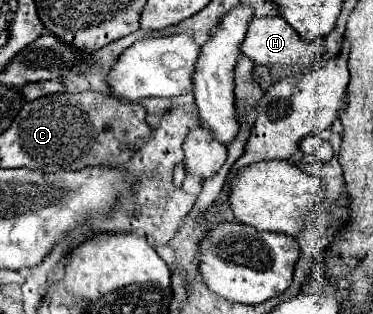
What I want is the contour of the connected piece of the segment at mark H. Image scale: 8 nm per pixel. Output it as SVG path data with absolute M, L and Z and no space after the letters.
M254 17L250 21L248 27L248 35L242 43L242 53L254 61L256 65L274 69L274 67L282 67L282 65L304 65L304 67L312 67L316 63L316 59L320 59L320 53L316 51L314 43L306 43L298 37L298 33L280 17Z

